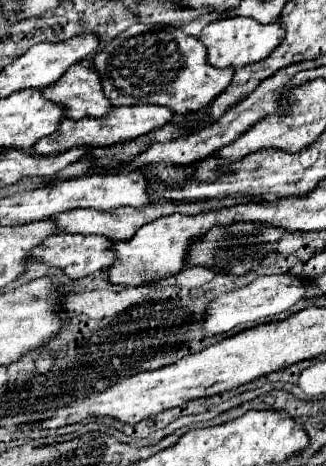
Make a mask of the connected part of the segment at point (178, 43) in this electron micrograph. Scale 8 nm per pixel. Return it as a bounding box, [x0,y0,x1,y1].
[93,24,233,116]

